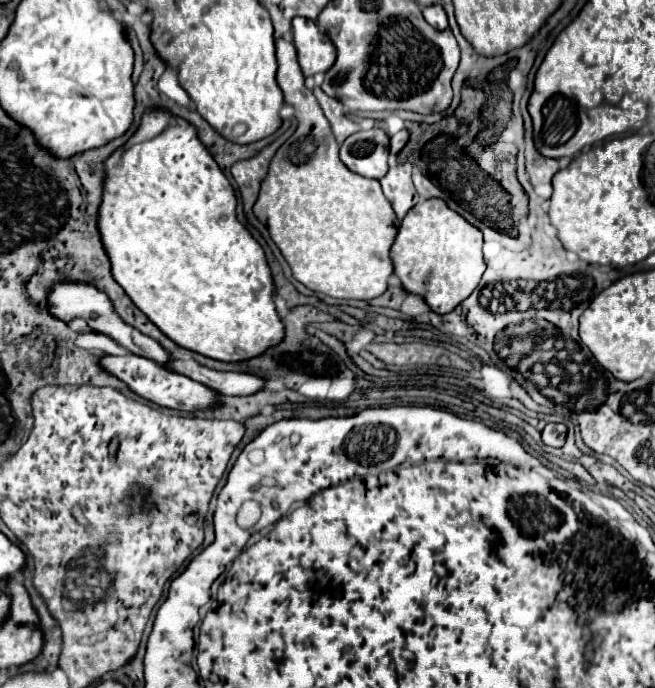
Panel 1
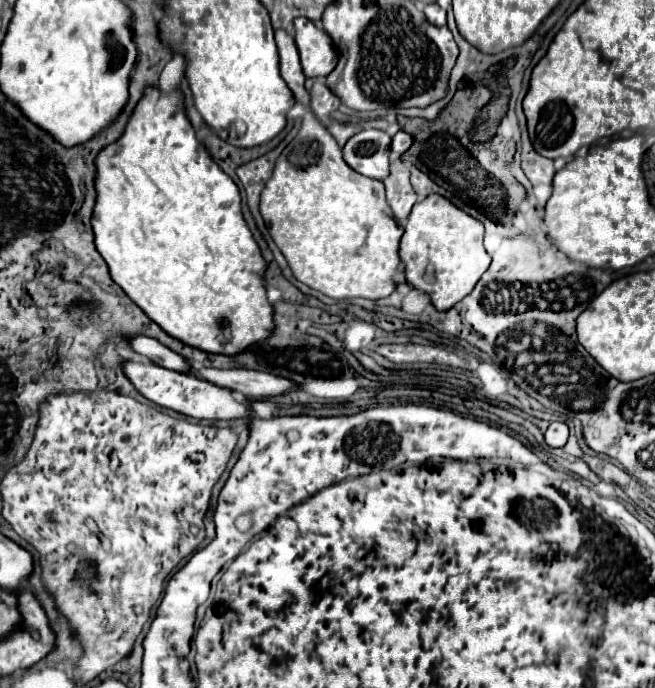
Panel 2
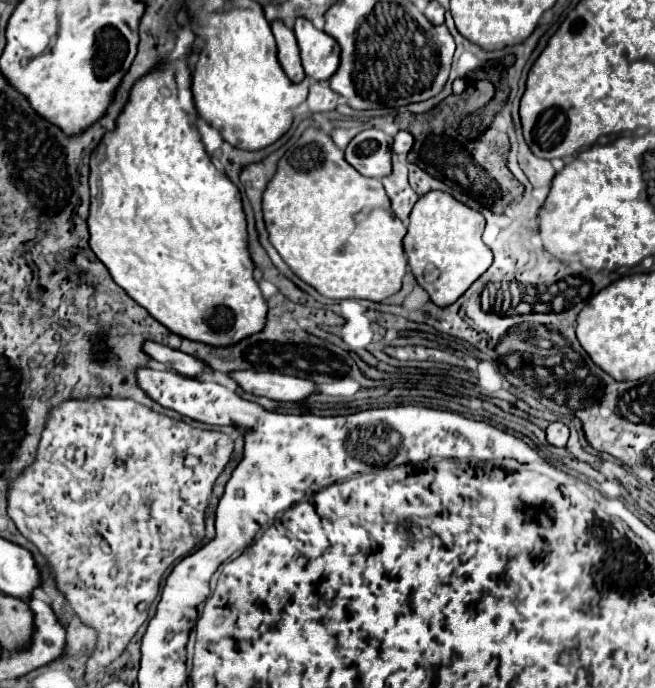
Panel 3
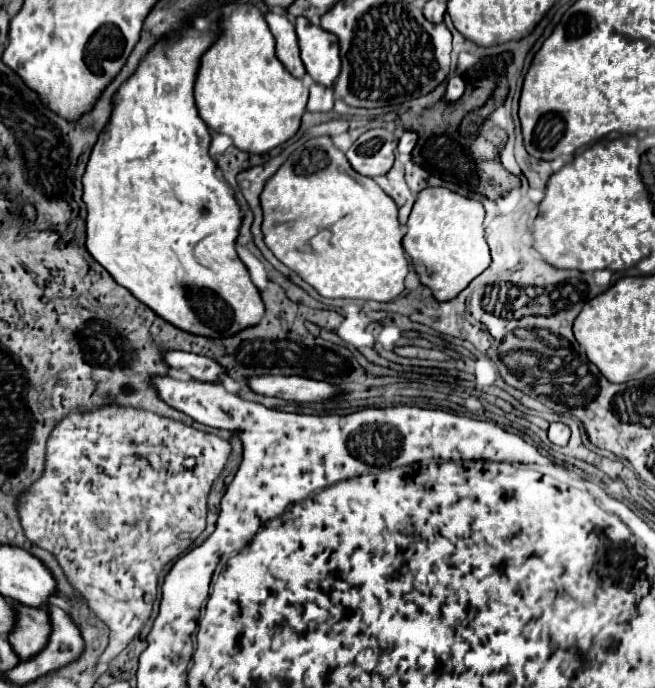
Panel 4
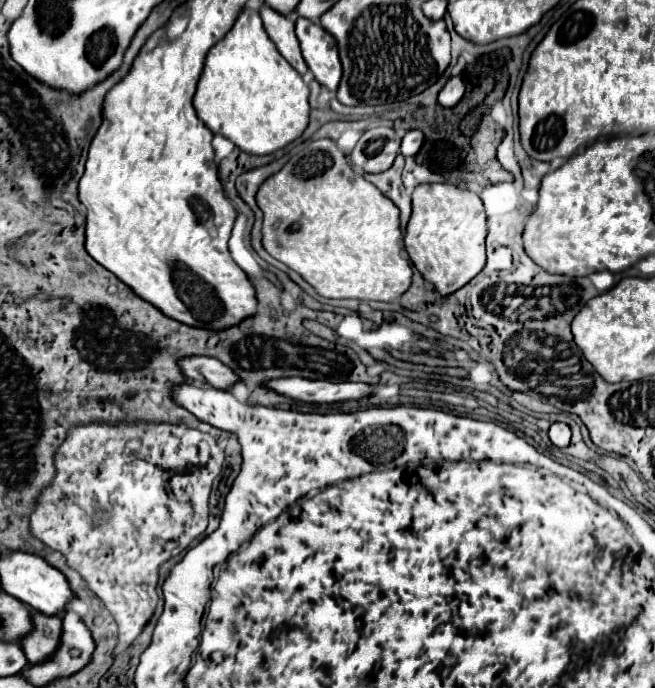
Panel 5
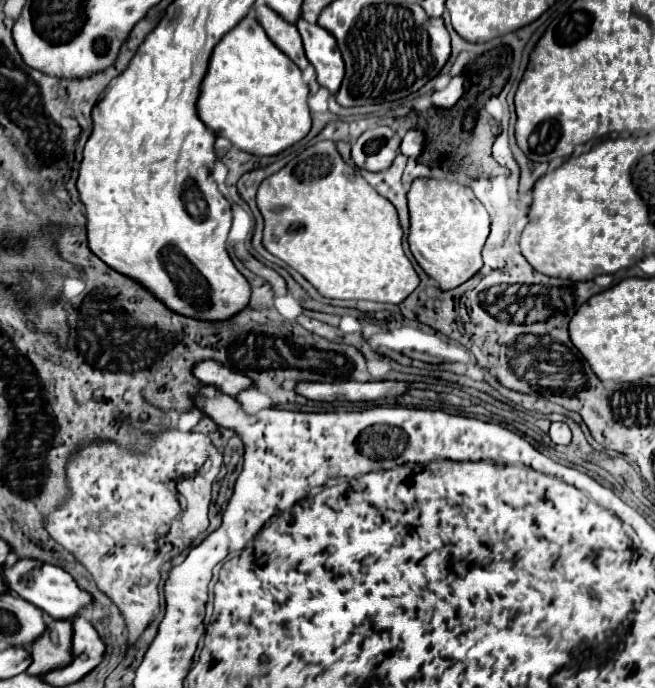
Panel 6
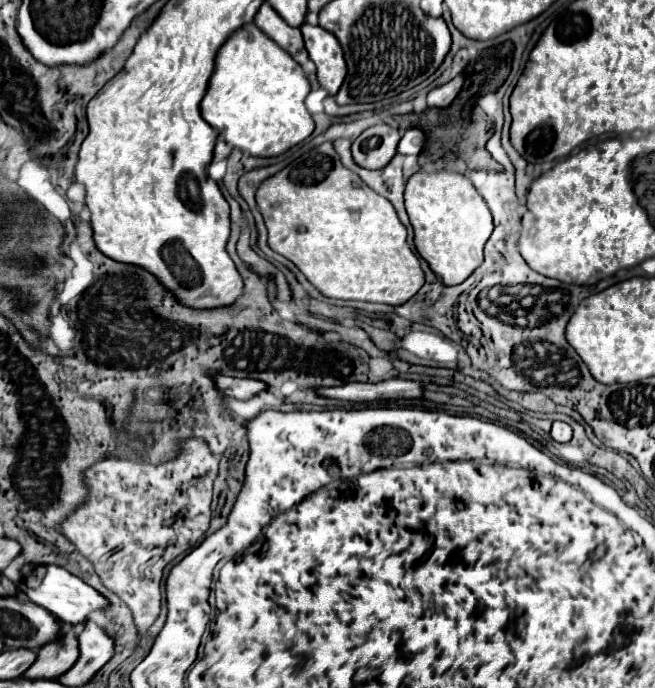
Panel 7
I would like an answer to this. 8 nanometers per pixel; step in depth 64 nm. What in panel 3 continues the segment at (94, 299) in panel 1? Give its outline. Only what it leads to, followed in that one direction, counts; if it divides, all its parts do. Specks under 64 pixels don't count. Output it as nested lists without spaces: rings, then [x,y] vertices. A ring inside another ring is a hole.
[[[146,342],[144,352],[150,354],[152,360],[162,362],[168,368],[174,368],[182,376],[196,378],[198,374],[202,374],[208,368],[208,364],[204,360],[200,360],[200,358],[196,360],[196,356],[188,356],[188,354],[184,354],[180,350],[172,350],[172,348],[160,346],[156,342]]]

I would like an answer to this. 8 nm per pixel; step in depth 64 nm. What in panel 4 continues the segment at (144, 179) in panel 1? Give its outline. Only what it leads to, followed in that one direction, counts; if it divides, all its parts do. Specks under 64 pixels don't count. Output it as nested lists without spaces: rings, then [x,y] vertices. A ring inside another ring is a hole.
[[[218,12],[218,16],[212,20],[214,26],[210,26],[210,30],[198,30],[192,24],[192,18],[184,20],[184,26],[176,32],[172,32],[170,36],[158,40],[156,44],[152,44],[152,48],[146,52],[146,56],[140,60],[136,72],[120,86],[120,90],[114,94],[112,100],[112,114],[108,124],[104,126],[104,130],[98,136],[98,142],[92,148],[84,178],[82,178],[82,200],[88,208],[88,238],[86,238],[86,248],[92,254],[92,258],[102,264],[112,278],[128,288],[140,302],[144,302],[148,308],[152,308],[154,312],[158,312],[160,318],[168,320],[170,324],[176,324],[178,328],[184,328],[186,332],[196,332],[196,334],[204,334],[204,336],[212,336],[212,338],[220,338],[220,336],[230,336],[236,334],[236,330],[246,328],[246,324],[258,324],[260,316],[264,314],[264,304],[260,298],[260,290],[252,284],[246,266],[240,262],[236,250],[234,250],[234,240],[238,236],[238,228],[240,228],[240,208],[238,202],[234,200],[234,196],[230,194],[230,188],[224,180],[220,180],[216,176],[216,162],[210,156],[210,140],[212,134],[206,128],[206,124],[202,122],[202,118],[198,116],[198,110],[194,106],[194,84],[196,84],[196,74],[200,68],[200,58],[204,56],[204,52],[212,46],[212,42],[220,36],[216,32],[216,20],[222,16],[222,12]]]

